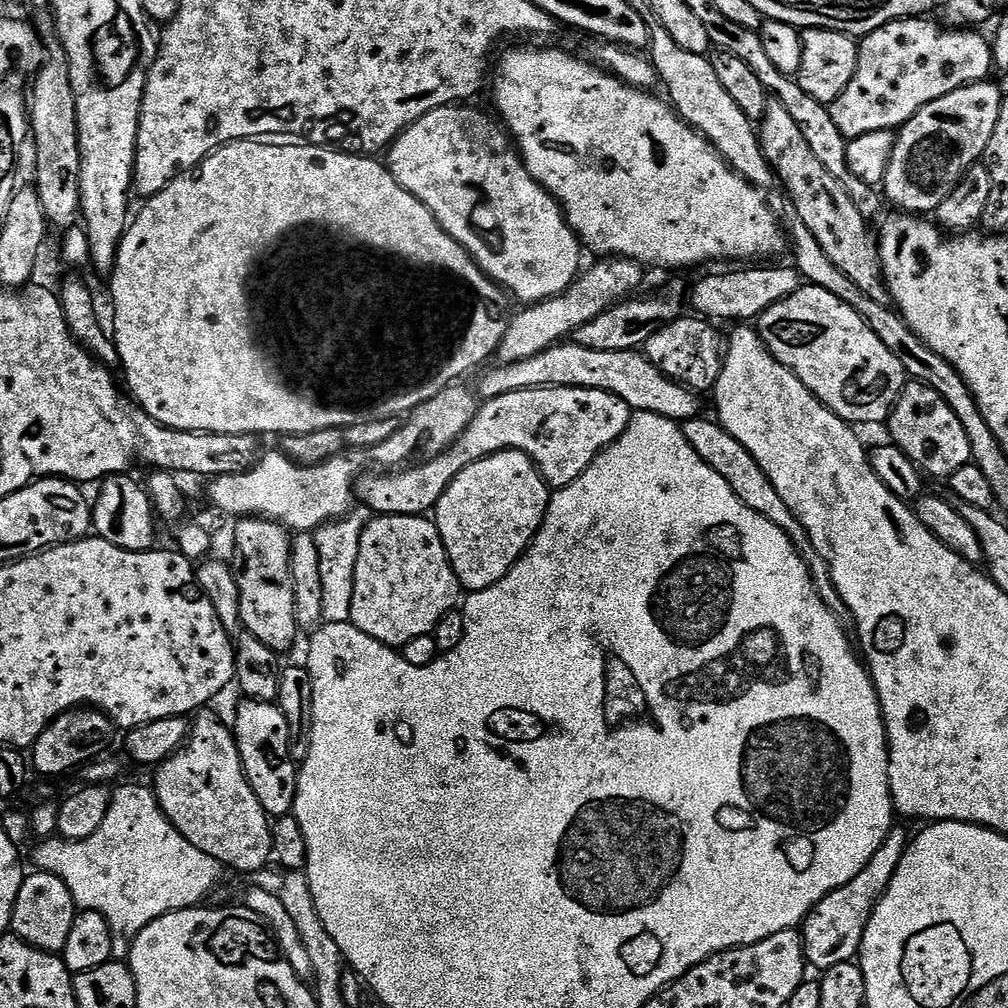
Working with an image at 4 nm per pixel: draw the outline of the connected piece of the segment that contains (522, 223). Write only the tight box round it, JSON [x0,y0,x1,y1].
[386,106,581,306]

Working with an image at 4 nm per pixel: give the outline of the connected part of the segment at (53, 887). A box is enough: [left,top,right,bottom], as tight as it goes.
[11,870,77,954]

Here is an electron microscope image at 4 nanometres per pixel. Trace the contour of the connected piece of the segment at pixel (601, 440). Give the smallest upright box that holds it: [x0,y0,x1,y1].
[354,388,634,516]

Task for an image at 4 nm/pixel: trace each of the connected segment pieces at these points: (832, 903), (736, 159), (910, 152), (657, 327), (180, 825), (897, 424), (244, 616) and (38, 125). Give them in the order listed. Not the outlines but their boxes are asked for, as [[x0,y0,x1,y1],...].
[[802,827,910,970],[648,13,778,190],[882,82,1002,214],[574,292,686,352],[155,710,274,872],[886,382,972,477],[234,518,298,654],[28,42,82,229]]

